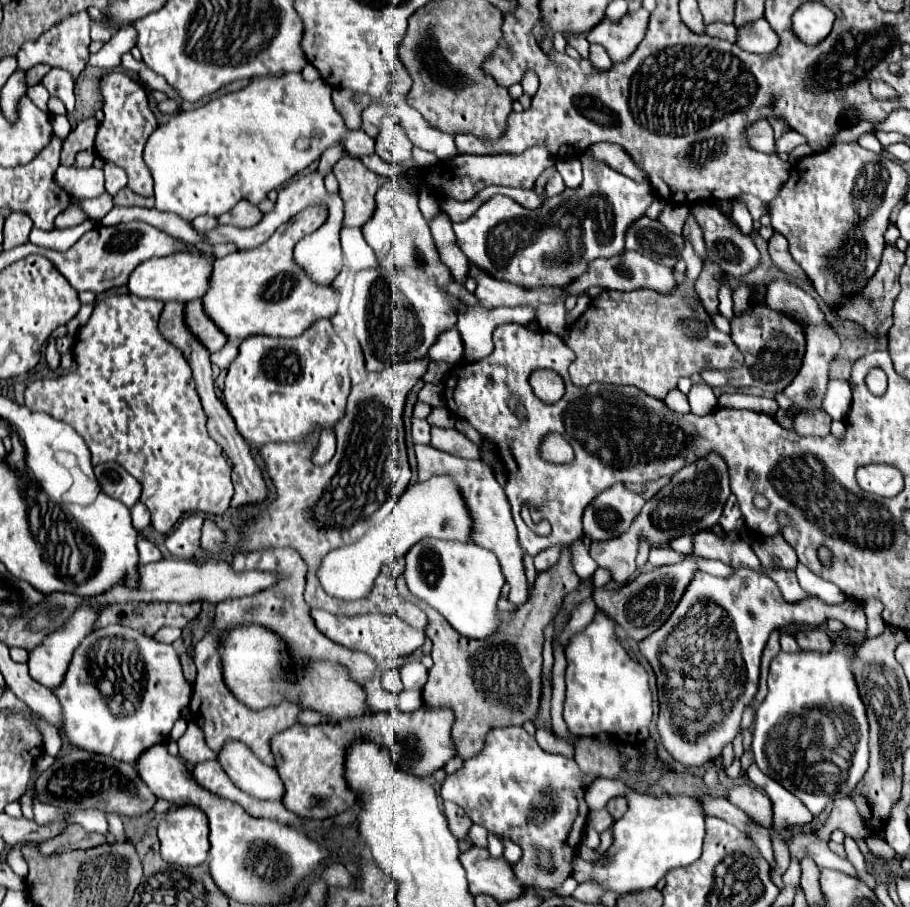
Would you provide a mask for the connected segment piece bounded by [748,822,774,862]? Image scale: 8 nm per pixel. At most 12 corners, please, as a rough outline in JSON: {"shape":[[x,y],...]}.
{"shape":[[752,822],[748,836],[768,862],[772,862],[770,830]]}

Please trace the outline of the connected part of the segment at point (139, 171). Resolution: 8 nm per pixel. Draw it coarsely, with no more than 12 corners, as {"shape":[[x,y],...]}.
{"shape":[[124,72],[100,82],[96,154],[152,196],[142,152],[158,122],[146,90]]}

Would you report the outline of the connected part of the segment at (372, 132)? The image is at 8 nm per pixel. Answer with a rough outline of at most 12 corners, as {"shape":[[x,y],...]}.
{"shape":[[380,104],[362,112],[362,128],[370,138],[378,134],[386,114]]}

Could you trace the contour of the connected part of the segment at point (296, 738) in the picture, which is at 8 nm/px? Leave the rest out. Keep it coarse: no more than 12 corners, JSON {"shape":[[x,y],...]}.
{"shape":[[448,708],[376,712],[272,738],[282,804],[330,818],[358,802],[346,750],[370,740],[432,776],[456,756]]}

